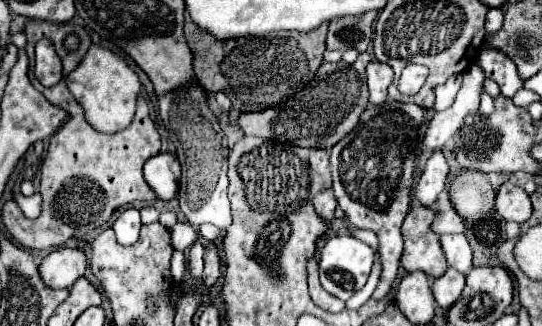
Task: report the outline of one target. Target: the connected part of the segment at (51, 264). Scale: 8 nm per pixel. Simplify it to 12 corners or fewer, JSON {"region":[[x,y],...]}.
{"region":[[55,249],[41,261],[49,289],[67,289],[85,273],[83,251]]}

